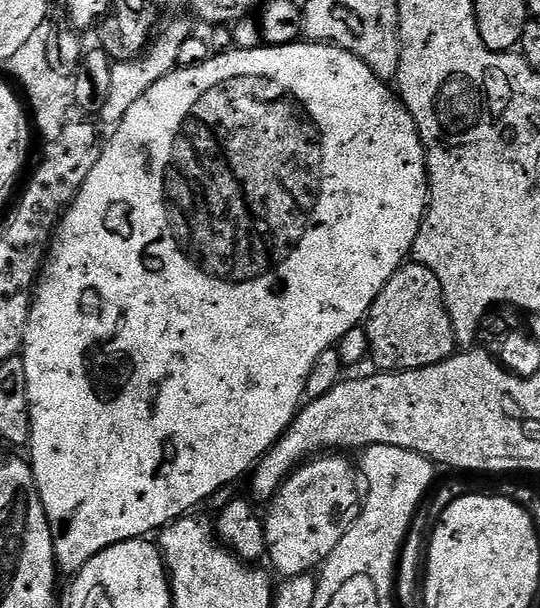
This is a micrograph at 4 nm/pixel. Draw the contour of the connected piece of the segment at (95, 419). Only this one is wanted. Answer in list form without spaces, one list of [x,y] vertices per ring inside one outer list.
[[[296,41],[281,46],[262,45],[257,48],[222,50],[214,54],[207,61],[194,67],[177,67],[176,70],[165,75],[131,109],[127,109],[127,117],[112,128],[113,136],[108,136],[107,142],[101,148],[99,161],[95,161],[95,169],[87,173],[87,181],[73,198],[57,230],[51,240],[51,254],[43,264],[43,270],[37,280],[33,292],[33,304],[29,310],[29,320],[25,330],[25,345],[23,358],[27,369],[27,393],[29,394],[29,412],[31,413],[31,437],[27,444],[27,462],[33,468],[33,476],[37,482],[37,492],[43,501],[43,509],[49,518],[49,528],[53,531],[53,552],[57,558],[57,566],[62,572],[76,573],[83,564],[91,561],[103,549],[111,545],[119,545],[123,541],[140,539],[152,536],[186,515],[196,512],[197,506],[204,499],[212,497],[216,491],[224,489],[228,483],[241,479],[250,474],[260,463],[261,458],[269,453],[273,446],[281,440],[303,406],[305,399],[305,386],[307,377],[311,377],[311,369],[319,353],[337,347],[340,339],[348,331],[353,331],[364,324],[371,305],[379,293],[395,277],[400,267],[404,267],[412,256],[415,237],[419,237],[421,223],[425,220],[425,213],[429,206],[429,170],[425,168],[425,147],[421,143],[421,134],[411,117],[411,113],[402,103],[400,94],[396,90],[389,91],[390,84],[378,77],[373,70],[357,55],[345,51],[342,47],[326,45],[316,41]]]

